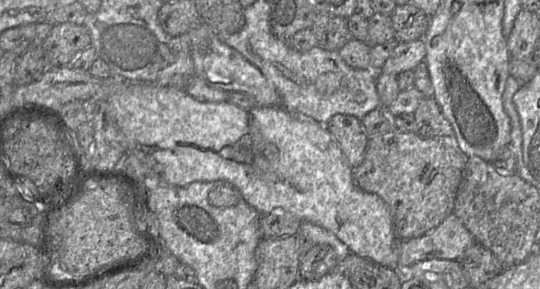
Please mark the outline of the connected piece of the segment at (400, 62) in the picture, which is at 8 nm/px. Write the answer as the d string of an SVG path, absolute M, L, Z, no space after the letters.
M423 38L411 42L399 42L392 55L378 73L399 75L414 70L417 65L425 62L426 46Z

